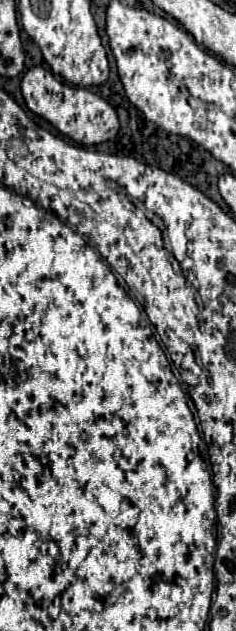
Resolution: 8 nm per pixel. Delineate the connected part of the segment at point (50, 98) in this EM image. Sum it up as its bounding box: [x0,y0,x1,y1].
[22,67,120,145]

